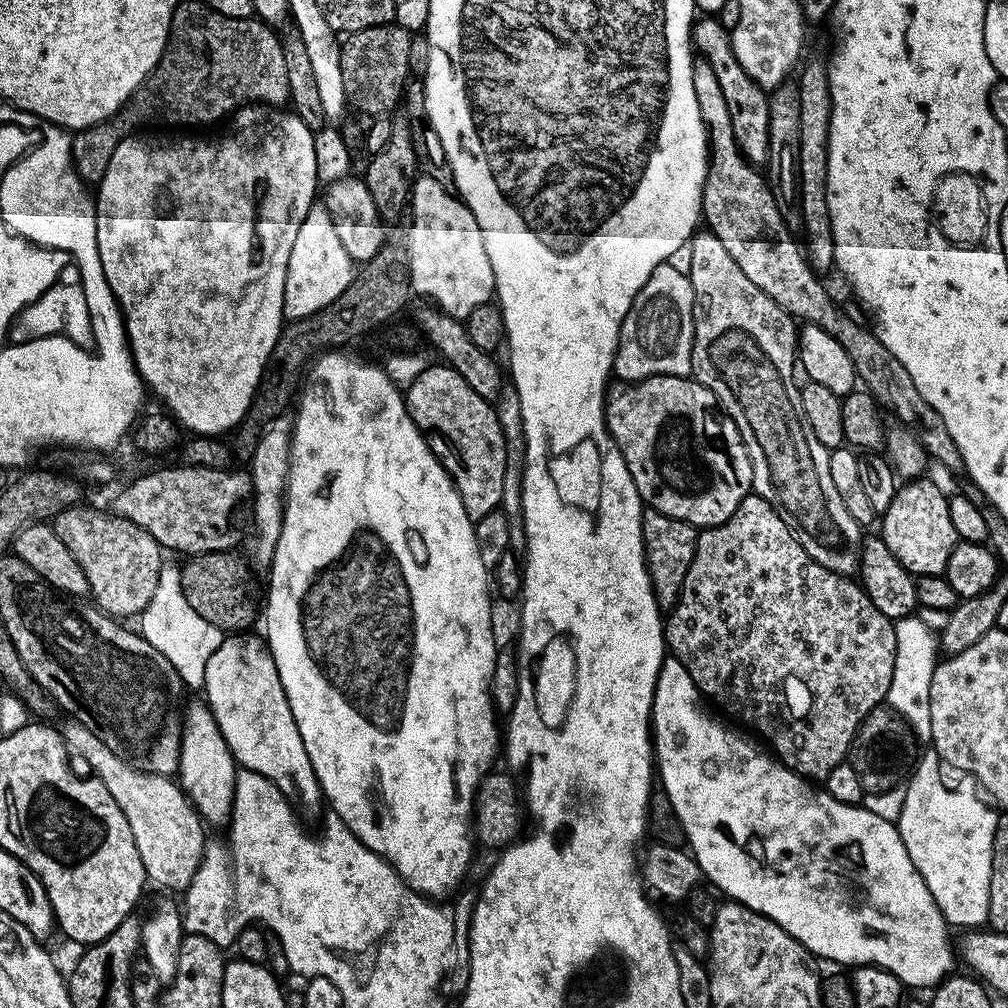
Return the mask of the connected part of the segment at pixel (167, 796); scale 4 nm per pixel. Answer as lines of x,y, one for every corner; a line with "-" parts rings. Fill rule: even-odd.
73,719
67,723
62,728
64,743
92,767
91,775
104,783
114,802
118,802
122,814
126,814
126,822
130,822
130,831
134,833
134,846
138,846
142,858
145,877
164,888
187,889
206,851
206,825
200,813
192,807
191,800
184,795
184,789
175,779
131,768
125,760
118,758
118,754
114,754
114,750
102,746
86,726

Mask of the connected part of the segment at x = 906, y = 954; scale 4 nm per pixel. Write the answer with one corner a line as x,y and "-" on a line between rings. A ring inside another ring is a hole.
675,658
665,659
664,665
660,667
652,699
650,728
654,733
654,760
658,765
659,783
660,780
664,783
661,784
662,790
670,798
670,802
682,822
687,847
695,856
696,863
700,865
700,871
706,880
717,884
728,895
725,897
729,901
742,904
751,912
770,918
775,924
782,926
782,930
786,930
786,934
793,936
813,957
821,956
822,959
833,960
836,964
883,968
885,972
895,976
901,984
909,989
928,987
931,989
945,979
953,971
954,940
948,937
950,925
944,919
942,910
938,910
938,902
934,902
934,894
930,894
922,874
918,874
914,862
910,862
910,854
906,854
906,846
900,837
899,827
893,821
891,824
886,817
864,808
865,806
838,802
827,790
813,786
803,776
780,763
775,755
769,754
763,747
760,749
754,741
747,740
742,733
727,728
720,720
715,720
700,705
700,700
702,701
702,694
697,690
696,683
690,678
686,666
682,666
682,662
678,662

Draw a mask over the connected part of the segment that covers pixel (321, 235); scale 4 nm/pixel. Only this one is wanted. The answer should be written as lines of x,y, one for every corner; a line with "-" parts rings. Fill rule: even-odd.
313,206
302,222
300,236
290,250
290,262
286,266
286,286
284,287
284,314
289,321
301,320
334,302
350,286
354,275
354,261
334,230
334,222
328,209

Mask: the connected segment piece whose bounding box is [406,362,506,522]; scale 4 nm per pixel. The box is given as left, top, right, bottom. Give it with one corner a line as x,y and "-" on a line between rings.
439,363
422,370
406,390
408,413
421,432
431,437
432,451
448,472
448,477
455,482
462,506
466,506
466,514
475,522
502,505
506,442
495,407
476,394
455,369
447,363

